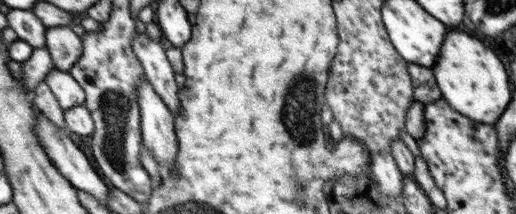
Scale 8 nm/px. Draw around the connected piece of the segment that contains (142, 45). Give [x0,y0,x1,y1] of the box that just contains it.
[132,33,182,116]

